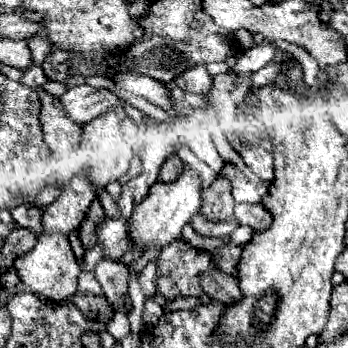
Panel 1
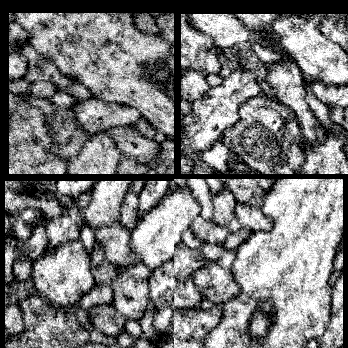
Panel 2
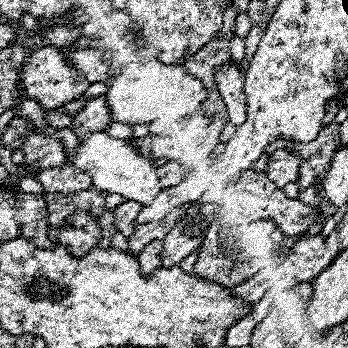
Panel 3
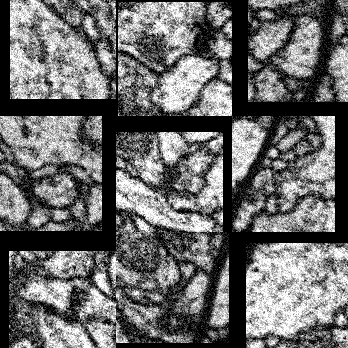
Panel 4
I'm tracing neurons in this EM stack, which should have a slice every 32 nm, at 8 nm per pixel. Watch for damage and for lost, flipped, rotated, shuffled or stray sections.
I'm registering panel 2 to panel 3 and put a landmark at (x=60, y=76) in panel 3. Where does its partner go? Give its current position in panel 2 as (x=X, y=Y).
(x=63, y=267)

